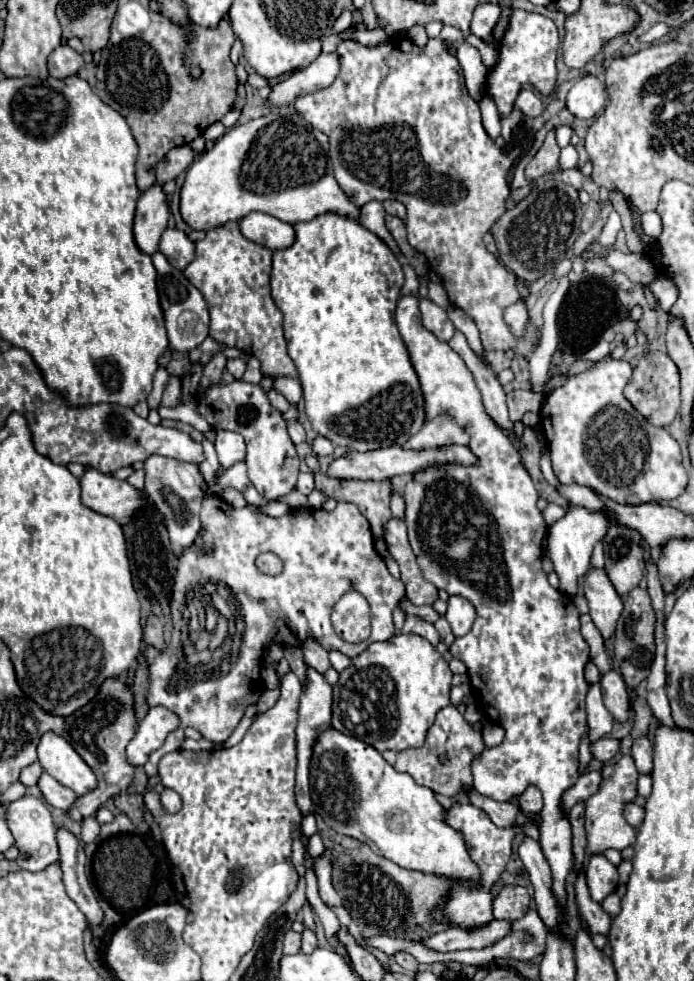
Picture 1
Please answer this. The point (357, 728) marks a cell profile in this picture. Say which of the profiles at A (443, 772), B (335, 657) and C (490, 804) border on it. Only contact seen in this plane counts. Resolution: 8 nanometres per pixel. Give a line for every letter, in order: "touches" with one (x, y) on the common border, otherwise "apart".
A: touches (427, 734)
B: touches (347, 666)
C: apart

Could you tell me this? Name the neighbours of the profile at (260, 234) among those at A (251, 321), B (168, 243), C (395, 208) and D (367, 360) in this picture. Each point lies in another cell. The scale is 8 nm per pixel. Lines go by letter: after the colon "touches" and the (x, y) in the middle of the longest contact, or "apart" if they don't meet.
A: touches (253, 240)
B: apart
C: apart
D: touches (291, 244)

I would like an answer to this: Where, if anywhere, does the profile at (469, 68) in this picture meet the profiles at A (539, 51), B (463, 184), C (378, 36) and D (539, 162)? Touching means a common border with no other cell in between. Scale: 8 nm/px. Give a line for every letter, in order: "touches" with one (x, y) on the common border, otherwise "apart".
A: touches (484, 82)
B: touches (463, 78)
C: apart
D: apart

